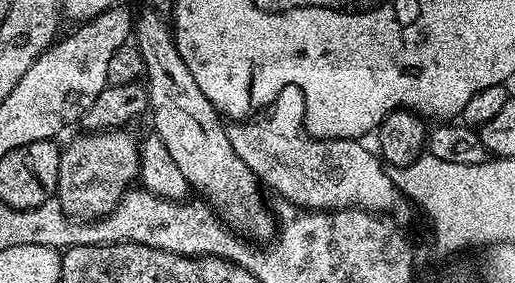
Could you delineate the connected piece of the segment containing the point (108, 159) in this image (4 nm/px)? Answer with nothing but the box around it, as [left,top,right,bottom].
[55,129,139,221]

